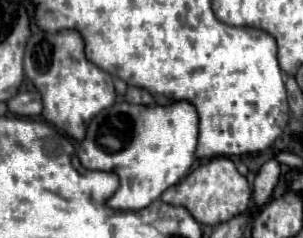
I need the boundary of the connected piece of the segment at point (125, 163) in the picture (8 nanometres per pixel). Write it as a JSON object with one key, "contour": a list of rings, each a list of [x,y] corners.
{"contour":[[[116,101],[112,107],[96,115],[86,131],[86,139],[78,147],[82,167],[94,171],[112,171],[120,179],[120,187],[108,199],[108,207],[118,211],[138,211],[176,185],[194,163],[198,139],[198,115],[194,105],[178,101],[166,107],[142,107]]]}

